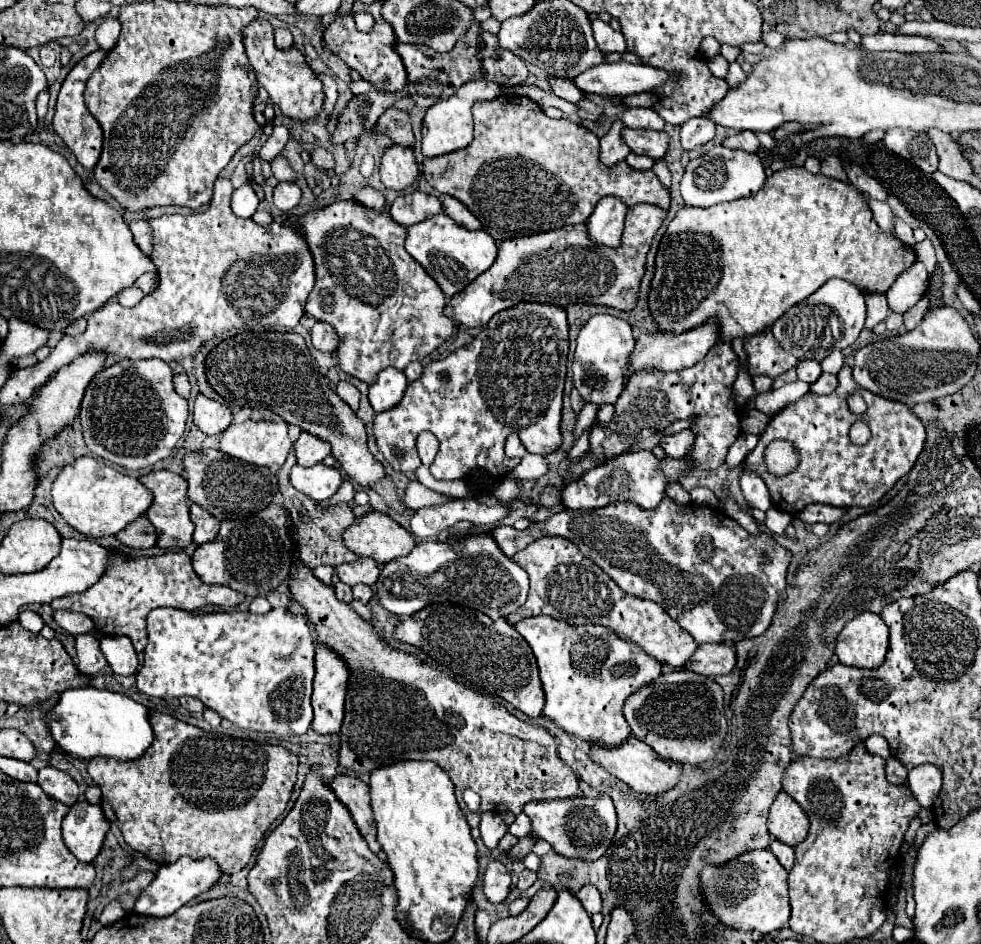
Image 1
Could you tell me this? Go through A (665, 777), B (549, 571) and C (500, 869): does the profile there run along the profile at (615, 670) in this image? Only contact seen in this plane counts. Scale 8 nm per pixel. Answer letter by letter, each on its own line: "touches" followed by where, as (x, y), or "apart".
A: touches (610, 745)
B: touches (597, 624)
C: apart

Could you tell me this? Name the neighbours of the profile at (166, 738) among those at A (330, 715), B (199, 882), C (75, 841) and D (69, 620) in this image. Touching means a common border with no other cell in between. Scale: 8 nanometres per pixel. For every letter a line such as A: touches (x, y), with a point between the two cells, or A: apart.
A: apart
B: touches (196, 858)
C: touches (104, 814)
D: apart

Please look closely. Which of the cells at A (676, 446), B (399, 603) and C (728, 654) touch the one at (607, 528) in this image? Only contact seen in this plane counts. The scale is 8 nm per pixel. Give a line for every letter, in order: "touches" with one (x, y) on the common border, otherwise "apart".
A: apart
B: touches (499, 546)
C: touches (716, 643)

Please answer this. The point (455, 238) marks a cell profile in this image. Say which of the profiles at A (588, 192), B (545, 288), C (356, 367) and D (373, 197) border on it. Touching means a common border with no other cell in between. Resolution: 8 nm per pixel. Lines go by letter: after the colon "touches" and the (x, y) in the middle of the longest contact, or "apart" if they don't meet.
A: touches (490, 235)
B: touches (478, 276)
C: touches (422, 266)
D: apart

